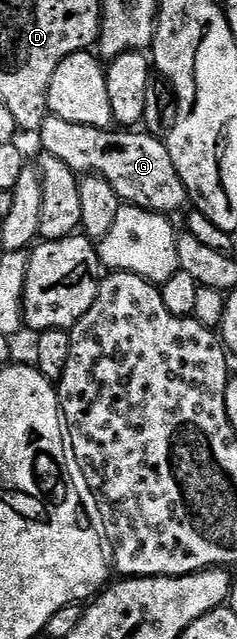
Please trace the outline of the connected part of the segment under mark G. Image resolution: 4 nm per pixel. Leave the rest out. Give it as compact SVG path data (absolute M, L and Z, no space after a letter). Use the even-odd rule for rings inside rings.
M50 114L43 120L39 131L40 149L55 156L55 160L63 160L63 164L79 176L105 178L107 184L115 188L122 203L166 216L173 216L176 210L184 211L185 202L190 201L189 191L179 172L175 172L175 164L171 164L168 145L148 132L133 133L137 132L122 132L117 128L100 130L83 124L71 124L71 120Z

